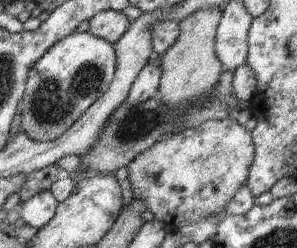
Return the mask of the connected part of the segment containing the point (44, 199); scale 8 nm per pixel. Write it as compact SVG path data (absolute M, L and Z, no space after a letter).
M45 191L26 200L17 211L28 226L40 230L52 221L58 206L56 198L49 191Z

